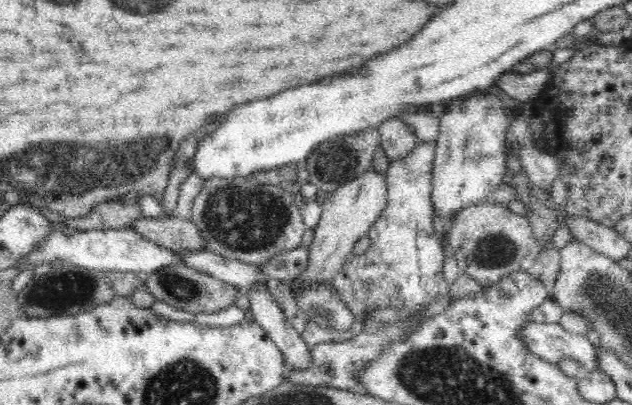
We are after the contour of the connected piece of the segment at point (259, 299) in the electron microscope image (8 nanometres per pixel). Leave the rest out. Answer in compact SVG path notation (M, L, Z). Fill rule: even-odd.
M257 285L247 291L252 318L284 355L287 370L302 370L312 366L310 349L301 335L287 322L282 307L273 298L267 285Z

